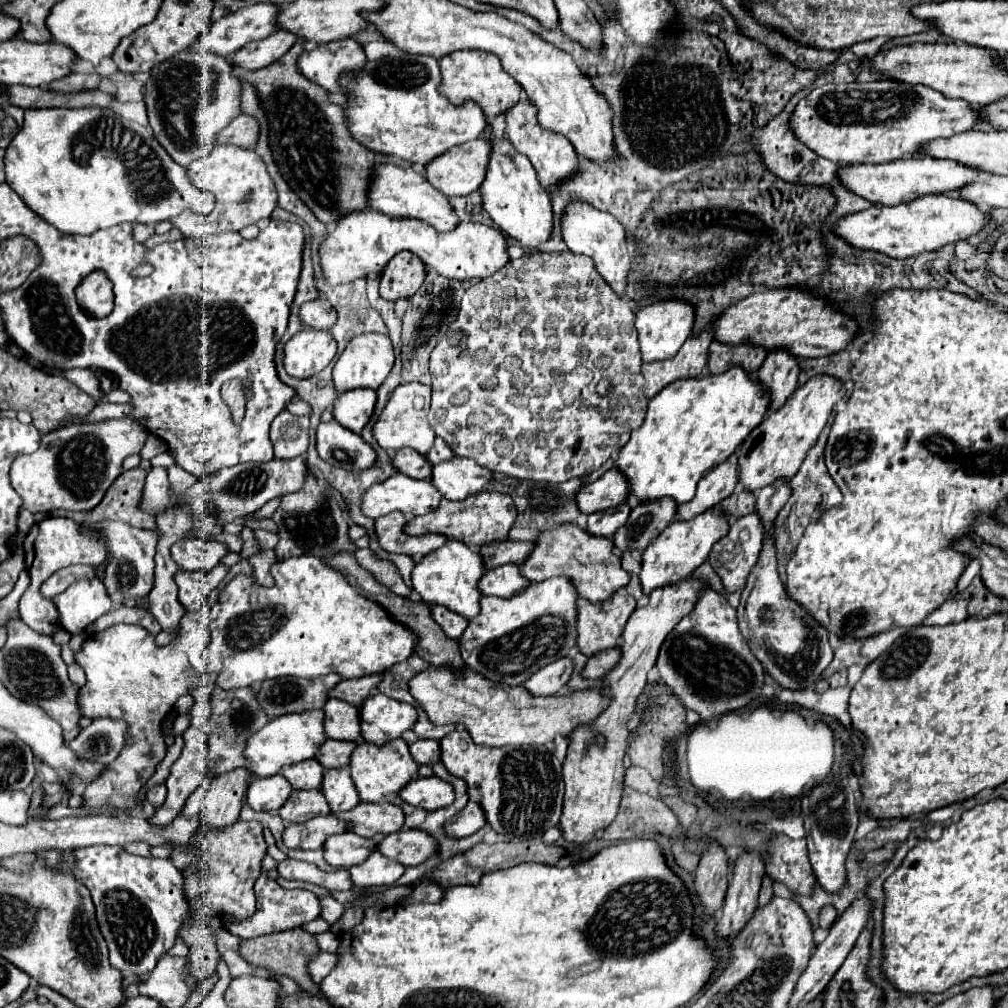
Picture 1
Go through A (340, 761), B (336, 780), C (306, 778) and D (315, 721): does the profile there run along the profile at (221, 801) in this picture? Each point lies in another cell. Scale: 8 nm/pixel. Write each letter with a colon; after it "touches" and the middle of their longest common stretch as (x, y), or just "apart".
A: apart
B: apart
C: apart
D: touches (250, 771)

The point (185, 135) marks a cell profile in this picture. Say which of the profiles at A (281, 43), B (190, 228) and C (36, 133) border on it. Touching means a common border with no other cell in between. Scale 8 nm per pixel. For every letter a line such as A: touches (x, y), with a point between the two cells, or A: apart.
A: touches (233, 63)
B: touches (200, 158)
C: touches (164, 148)

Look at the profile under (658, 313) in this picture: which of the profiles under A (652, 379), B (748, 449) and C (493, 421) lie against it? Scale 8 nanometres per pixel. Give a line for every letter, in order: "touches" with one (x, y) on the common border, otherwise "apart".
A: touches (673, 356)
B: apart
C: touches (637, 339)

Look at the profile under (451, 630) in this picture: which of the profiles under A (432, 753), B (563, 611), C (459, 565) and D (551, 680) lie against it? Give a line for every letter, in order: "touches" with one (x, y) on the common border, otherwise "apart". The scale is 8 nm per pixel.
A: apart
B: touches (464, 630)
C: touches (451, 610)
D: apart

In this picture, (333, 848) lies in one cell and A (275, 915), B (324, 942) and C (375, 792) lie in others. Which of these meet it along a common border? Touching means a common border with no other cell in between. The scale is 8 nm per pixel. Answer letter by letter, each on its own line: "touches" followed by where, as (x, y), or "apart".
A: apart
B: apart
C: apart

